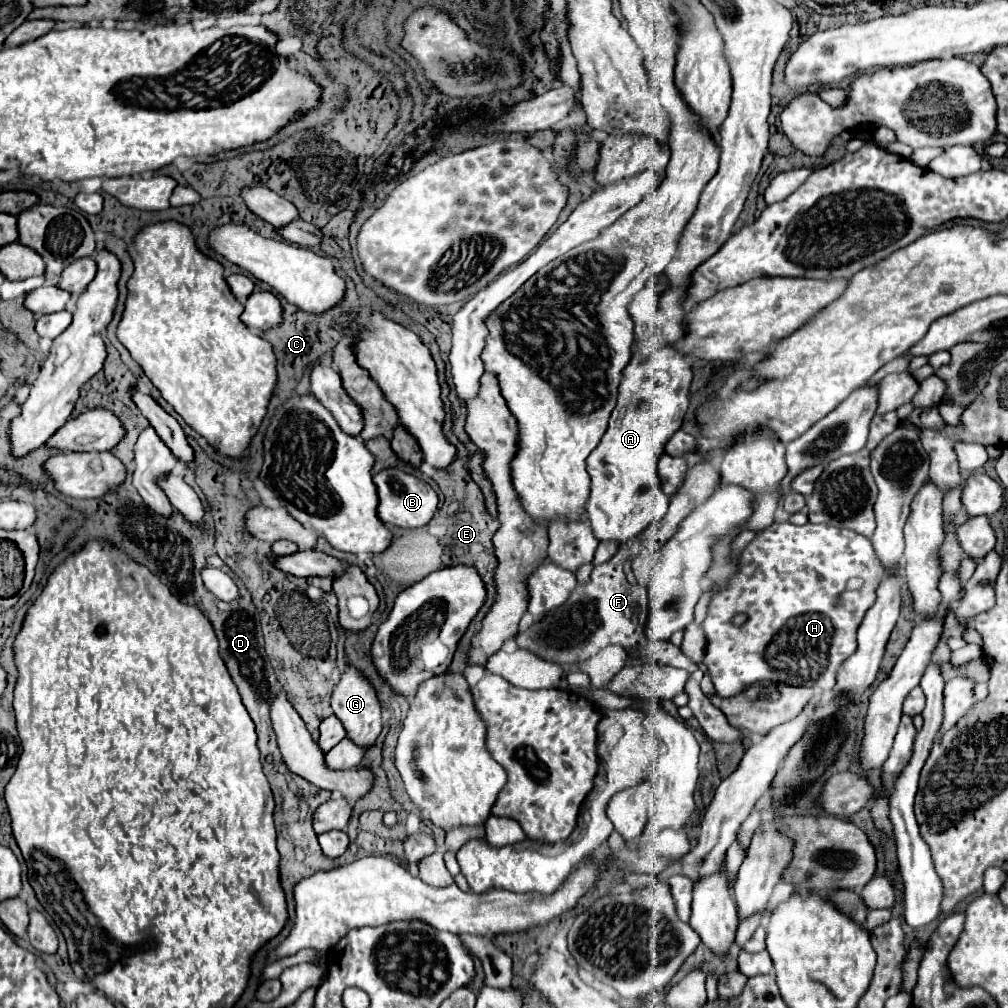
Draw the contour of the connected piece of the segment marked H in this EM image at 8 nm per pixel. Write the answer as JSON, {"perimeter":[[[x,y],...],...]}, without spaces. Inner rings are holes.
{"perimeter":[[[788,521],[774,523],[756,533],[740,553],[738,565],[738,573],[710,601],[708,617],[704,621],[708,639],[704,665],[710,671],[716,693],[732,697],[754,681],[780,681],[786,685],[812,687],[820,693],[830,691],[834,687],[836,669],[856,651],[856,629],[876,601],[876,587],[884,577],[884,567],[880,565],[870,539],[832,525],[806,523],[798,527]],[[738,613],[748,617],[744,625],[732,623]]]}

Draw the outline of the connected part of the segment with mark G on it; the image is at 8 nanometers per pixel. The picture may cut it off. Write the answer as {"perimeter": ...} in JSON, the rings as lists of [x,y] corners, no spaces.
{"perimeter":[[[348,667],[338,685],[336,685],[336,691],[332,693],[332,709],[334,709],[334,715],[342,721],[344,729],[346,729],[346,737],[352,739],[352,743],[356,743],[358,747],[372,747],[376,737],[380,735],[382,731],[382,715],[380,715],[380,703],[376,699],[376,691],[372,689],[372,685],[354,669],[354,667]]]}

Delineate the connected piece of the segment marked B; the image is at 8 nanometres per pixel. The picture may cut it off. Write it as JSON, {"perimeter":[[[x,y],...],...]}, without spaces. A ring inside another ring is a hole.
{"perimeter":[[[382,469],[372,479],[378,489],[378,497],[380,497],[378,517],[382,519],[382,523],[394,525],[394,527],[408,527],[408,529],[424,527],[430,523],[436,511],[436,505],[438,505],[438,495],[428,483],[400,469]]]}

